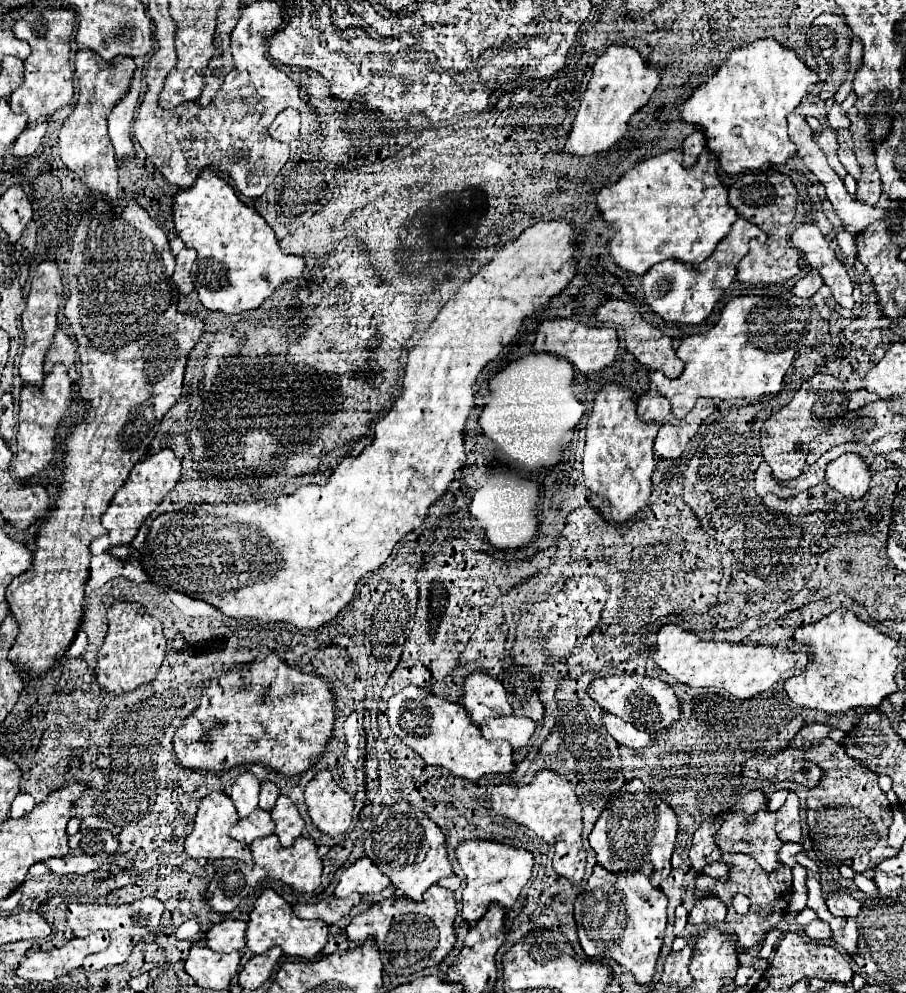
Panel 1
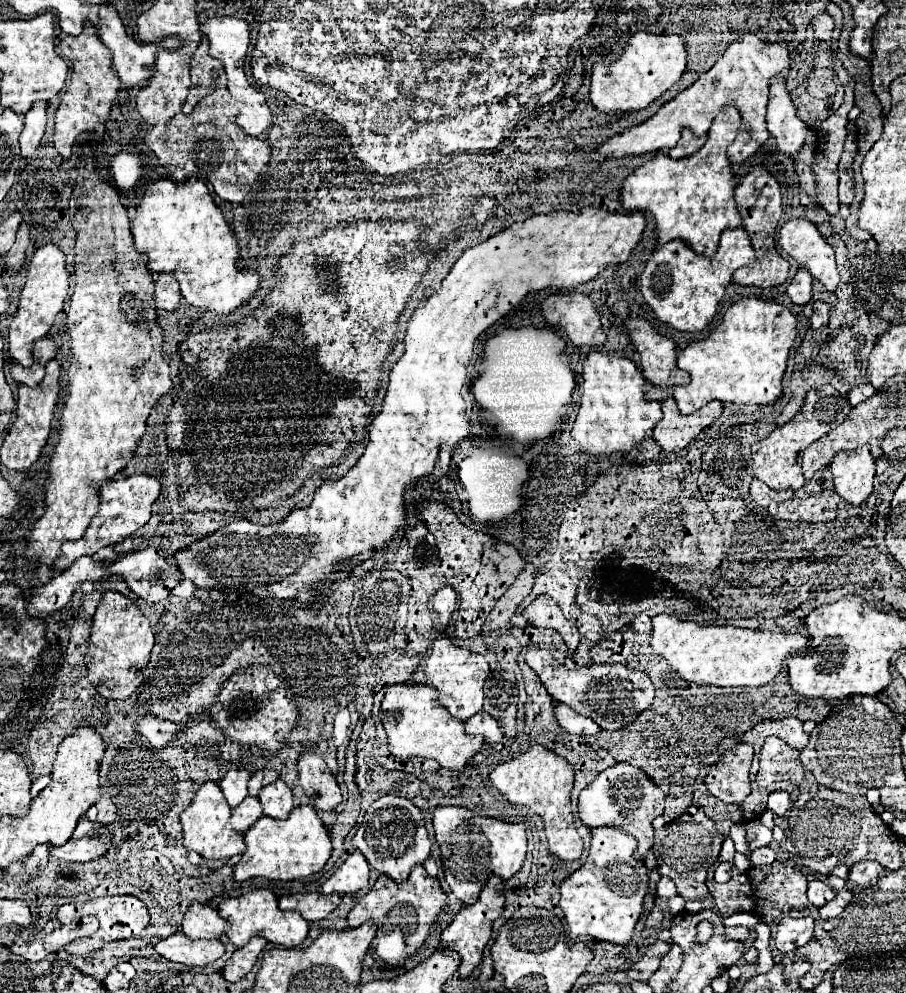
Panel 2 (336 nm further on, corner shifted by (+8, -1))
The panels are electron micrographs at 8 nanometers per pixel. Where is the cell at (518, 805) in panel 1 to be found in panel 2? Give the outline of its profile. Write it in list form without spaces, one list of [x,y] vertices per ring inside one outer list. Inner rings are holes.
[[[532,743],[532,747],[520,755],[518,759],[512,759],[508,763],[498,765],[490,773],[492,785],[510,801],[516,805],[524,805],[532,811],[536,811],[546,829],[546,839],[548,839],[548,849],[552,855],[564,861],[578,861],[582,855],[582,839],[576,833],[574,827],[574,817],[570,809],[570,791],[574,783],[574,769],[572,765],[548,751],[546,747]]]

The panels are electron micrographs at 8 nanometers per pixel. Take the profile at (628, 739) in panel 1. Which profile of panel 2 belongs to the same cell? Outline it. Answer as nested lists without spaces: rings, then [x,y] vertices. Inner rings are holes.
[[[556,703],[554,711],[556,711],[558,723],[568,733],[574,733],[574,735],[598,735],[598,731],[600,731],[600,727],[590,717],[578,715],[578,711],[574,711],[572,707],[566,707],[562,703]]]

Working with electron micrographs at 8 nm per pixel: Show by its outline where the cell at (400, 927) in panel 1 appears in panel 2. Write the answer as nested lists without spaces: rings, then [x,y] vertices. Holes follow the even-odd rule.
[[[414,867],[410,879],[402,885],[394,883],[386,875],[374,883],[374,889],[364,895],[348,913],[348,927],[358,927],[364,921],[376,925],[376,937],[370,945],[370,955],[380,969],[402,967],[426,941],[430,925],[436,921],[438,913],[448,905],[448,897],[442,891],[440,883],[424,871],[424,867]]]

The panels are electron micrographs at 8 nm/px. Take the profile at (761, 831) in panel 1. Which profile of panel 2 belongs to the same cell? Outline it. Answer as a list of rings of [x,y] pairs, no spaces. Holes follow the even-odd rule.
[[[758,847],[758,849],[754,849],[752,855],[750,855],[750,863],[752,863],[754,867],[770,865],[774,859],[776,859],[776,853],[774,853],[770,847]]]

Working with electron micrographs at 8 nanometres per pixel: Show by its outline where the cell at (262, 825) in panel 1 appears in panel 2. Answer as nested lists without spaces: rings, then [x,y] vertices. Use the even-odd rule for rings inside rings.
[[[248,795],[248,797],[240,803],[240,807],[232,809],[232,819],[230,819],[230,823],[232,823],[232,827],[234,827],[238,833],[244,833],[244,831],[250,829],[262,815],[264,815],[264,813],[262,813],[260,801],[258,801],[256,797],[250,797],[250,795]]]

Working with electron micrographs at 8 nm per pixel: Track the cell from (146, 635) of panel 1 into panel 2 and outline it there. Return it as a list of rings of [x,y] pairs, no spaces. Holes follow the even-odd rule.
[[[108,591],[102,595],[92,619],[92,637],[86,653],[86,671],[96,687],[114,689],[114,699],[126,699],[144,683],[144,671],[154,647],[154,633],[150,621],[142,611],[124,595]],[[102,683],[102,685],[100,685]]]

